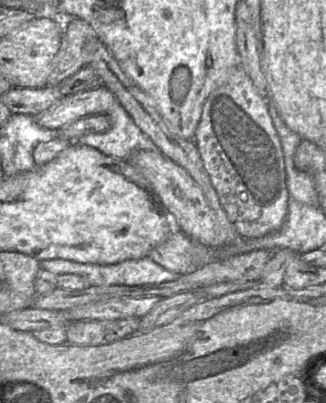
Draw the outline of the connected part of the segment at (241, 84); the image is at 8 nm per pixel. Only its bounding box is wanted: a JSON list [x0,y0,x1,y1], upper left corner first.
[193,65,290,239]

